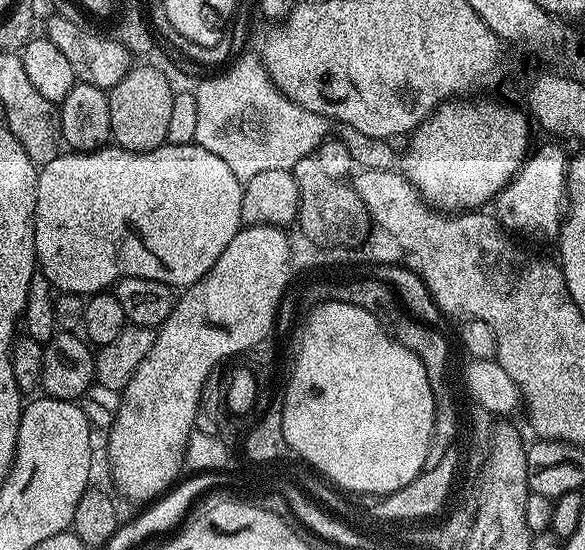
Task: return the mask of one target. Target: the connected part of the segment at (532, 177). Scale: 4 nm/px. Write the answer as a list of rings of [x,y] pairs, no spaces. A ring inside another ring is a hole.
[[[556,147],[533,151],[515,177],[494,199],[494,214],[502,228],[517,234],[557,235],[567,205],[568,156]],[[496,206],[496,208],[495,208]]]

